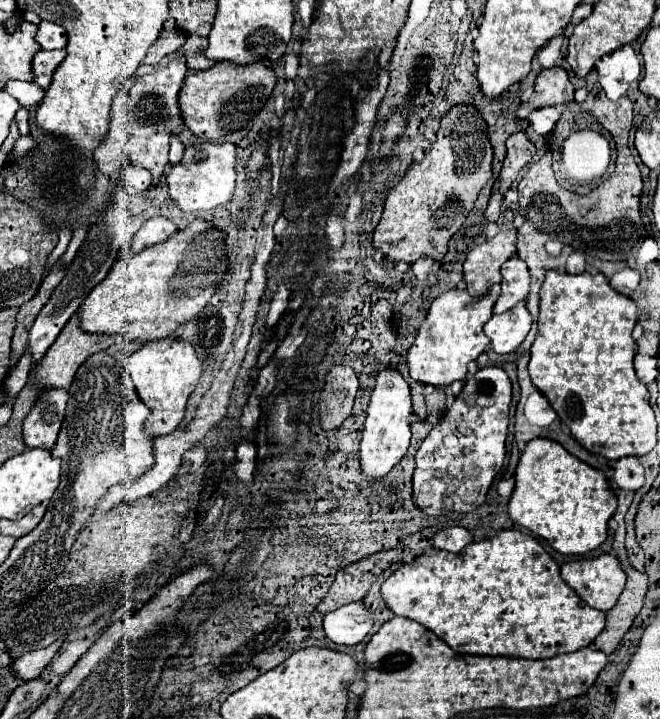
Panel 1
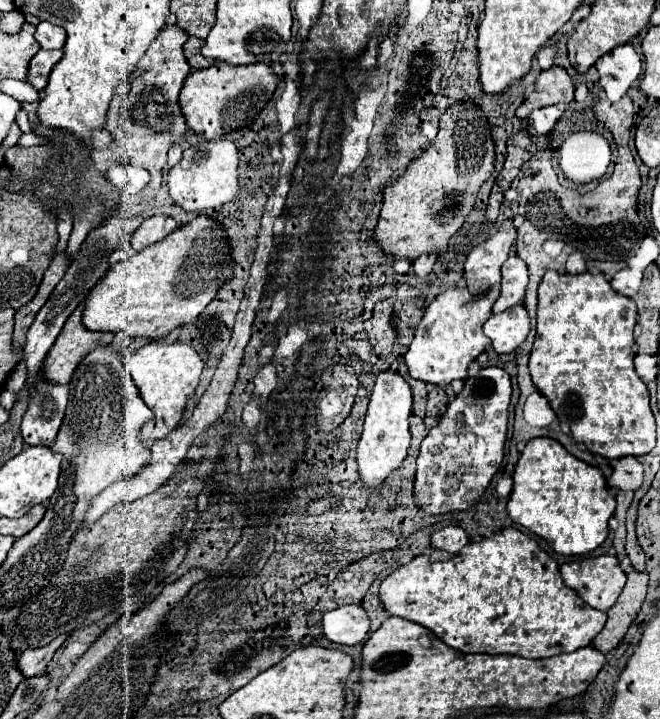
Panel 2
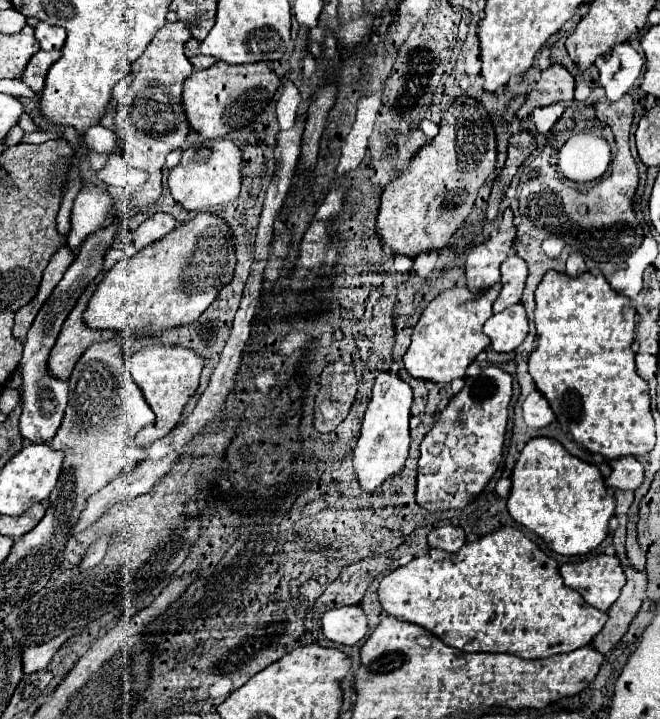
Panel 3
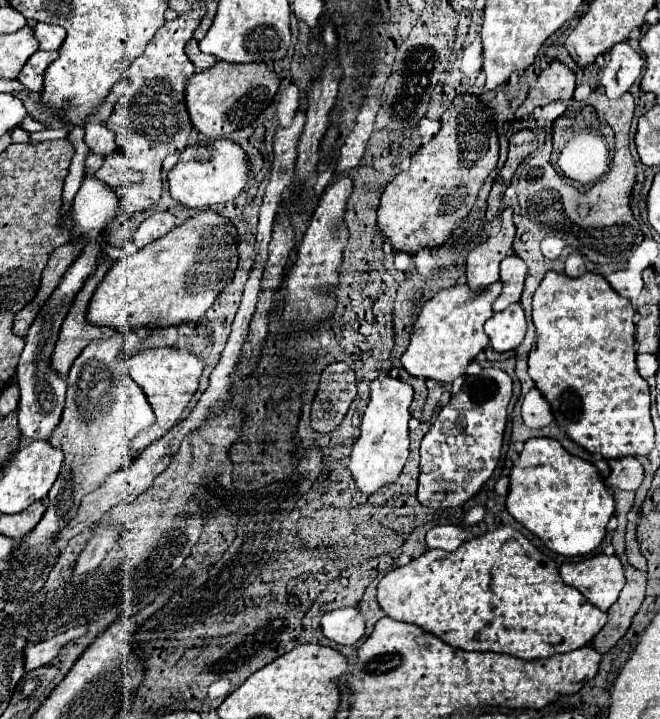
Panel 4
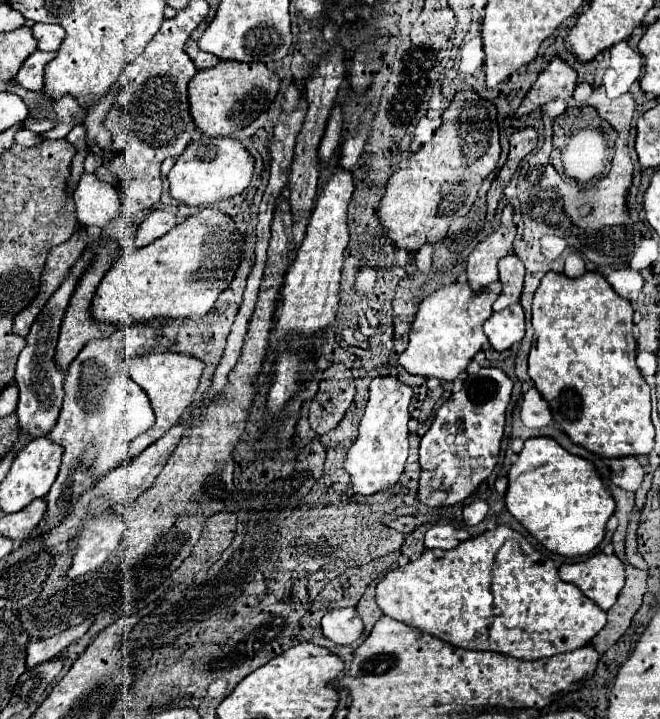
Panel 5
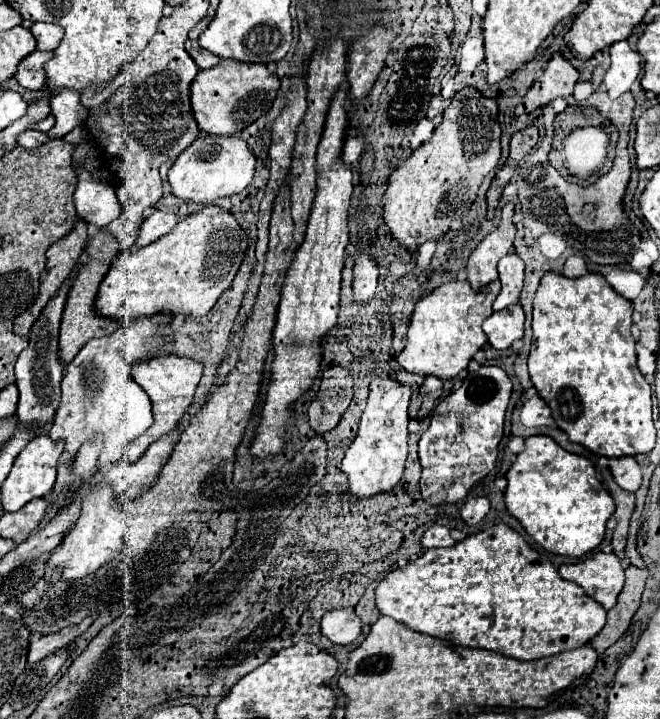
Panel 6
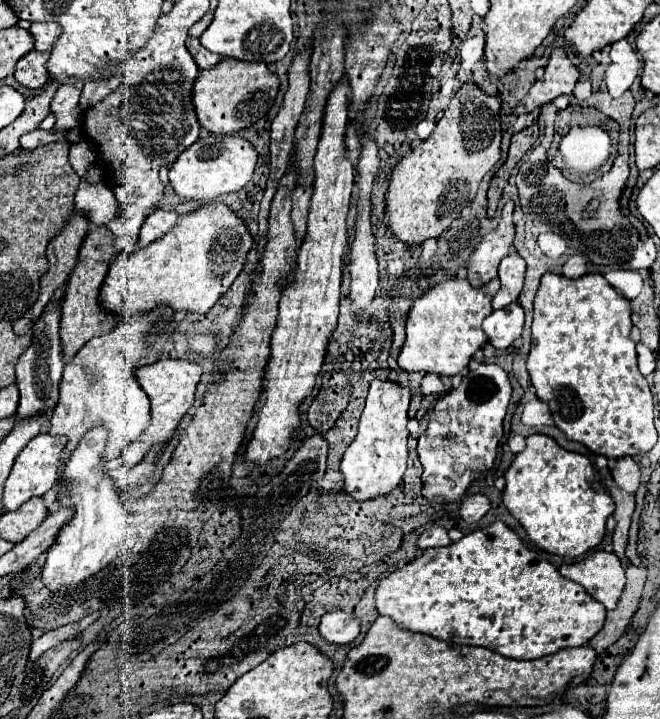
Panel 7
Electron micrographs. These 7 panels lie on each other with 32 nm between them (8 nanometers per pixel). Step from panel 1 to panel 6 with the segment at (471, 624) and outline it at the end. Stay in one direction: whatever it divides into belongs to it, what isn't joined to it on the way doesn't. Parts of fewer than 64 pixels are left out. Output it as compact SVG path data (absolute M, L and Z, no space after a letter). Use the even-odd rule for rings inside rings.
M496 524L468 536L450 550L430 548L404 568L392 570L376 586L376 606L382 614L412 630L466 648L482 648L516 660L538 660L588 644L606 624L606 610L594 604L574 582L562 580L556 566L506 524Z

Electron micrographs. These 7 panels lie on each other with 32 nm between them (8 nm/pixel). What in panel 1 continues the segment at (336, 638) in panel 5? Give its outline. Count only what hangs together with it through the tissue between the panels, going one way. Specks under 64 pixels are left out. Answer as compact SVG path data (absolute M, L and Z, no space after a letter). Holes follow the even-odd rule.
M364 602L346 604L324 616L324 632L334 644L360 644L372 630L374 618Z

